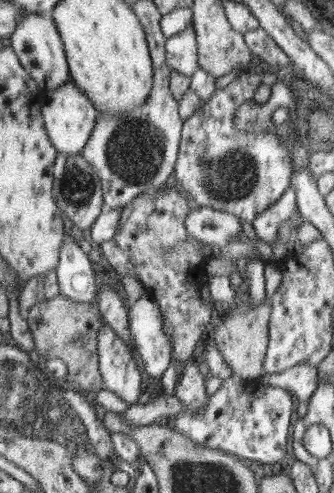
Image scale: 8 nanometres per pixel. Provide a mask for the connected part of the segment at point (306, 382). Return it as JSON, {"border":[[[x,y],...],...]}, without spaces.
{"border":[[[300,363],[278,373],[264,373],[260,382],[290,391],[298,397],[299,402],[308,401],[318,386],[316,365]]]}

